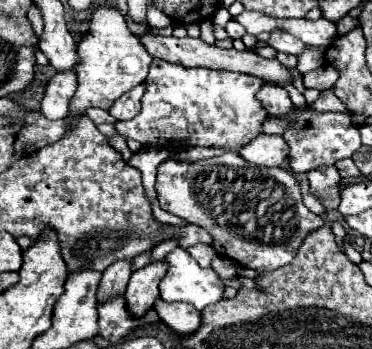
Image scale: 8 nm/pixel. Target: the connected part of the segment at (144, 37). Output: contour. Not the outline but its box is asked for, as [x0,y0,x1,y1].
[138,32,292,82]

